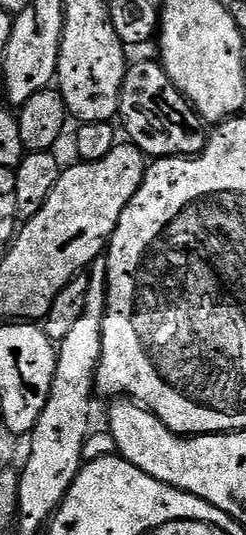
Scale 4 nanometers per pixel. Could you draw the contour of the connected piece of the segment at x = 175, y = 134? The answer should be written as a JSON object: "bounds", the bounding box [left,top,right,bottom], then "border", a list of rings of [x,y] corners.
{"bounds":[118,66,209,160],"border":[[[129,66],[125,70],[118,112],[119,126],[122,131],[124,126],[128,134],[125,136],[153,160],[198,156],[208,143],[209,128],[188,98],[174,85],[174,81],[170,81],[164,66],[155,66]]]}

